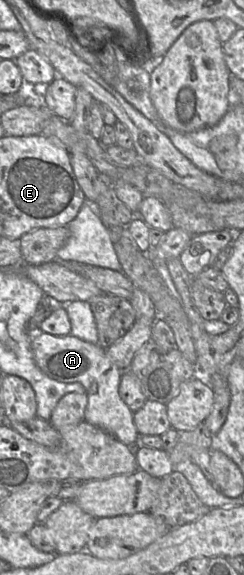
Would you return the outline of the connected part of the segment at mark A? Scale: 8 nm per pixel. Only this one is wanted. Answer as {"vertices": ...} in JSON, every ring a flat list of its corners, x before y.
{"vertices":[[42,331,32,335,31,348,37,366,48,377,63,383,81,383,84,386,88,398,84,421,108,432,129,447,136,445,139,433,134,424,134,413,119,395,123,372,107,357,106,350,71,334,55,336]]}

